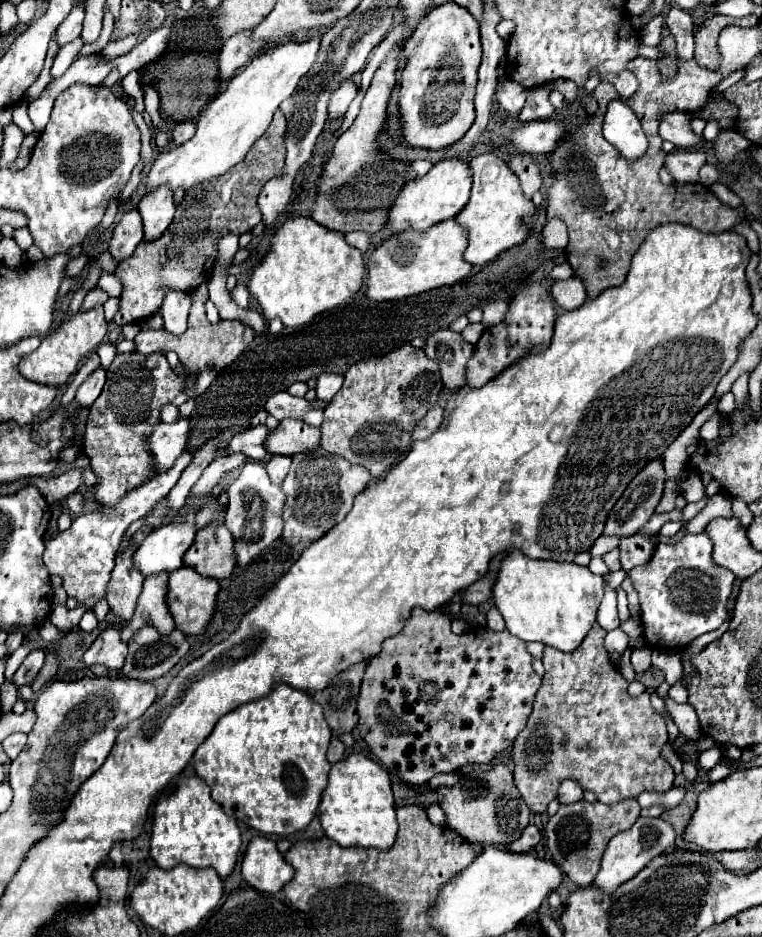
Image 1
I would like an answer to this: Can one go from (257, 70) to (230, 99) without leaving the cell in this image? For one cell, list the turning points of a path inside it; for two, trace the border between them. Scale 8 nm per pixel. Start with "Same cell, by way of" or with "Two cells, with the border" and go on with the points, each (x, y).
Same cell, by way of (255, 85)

